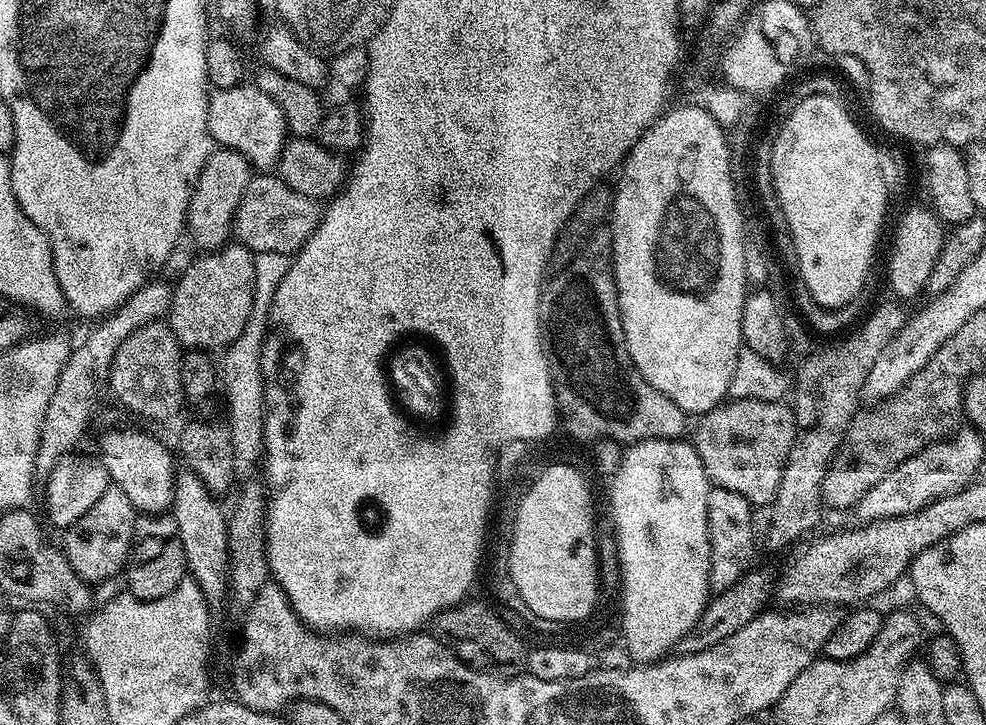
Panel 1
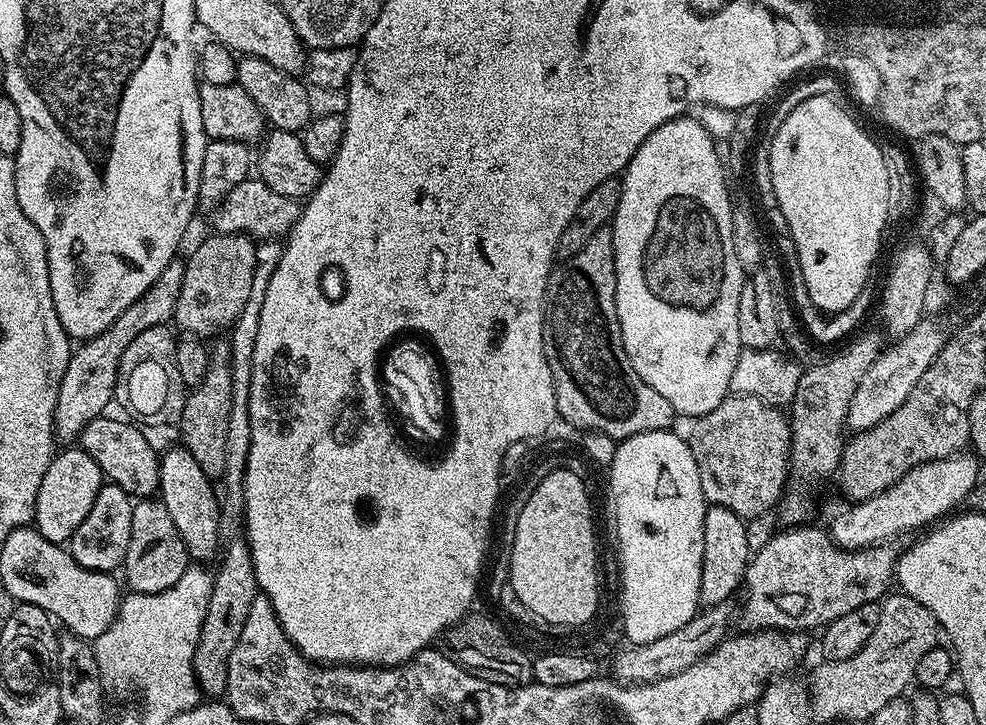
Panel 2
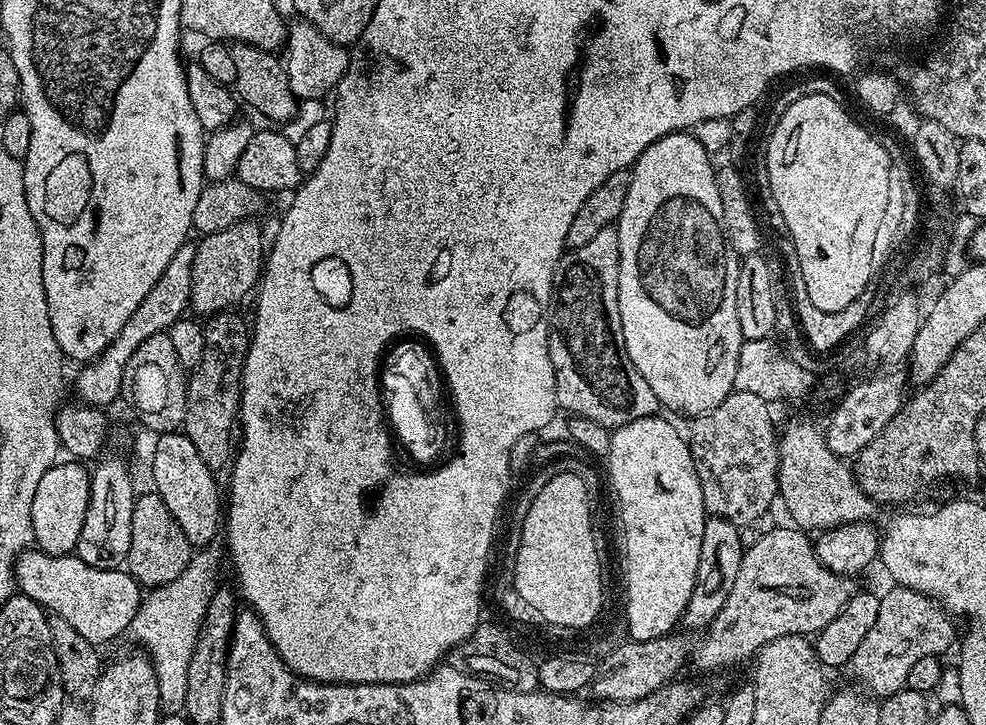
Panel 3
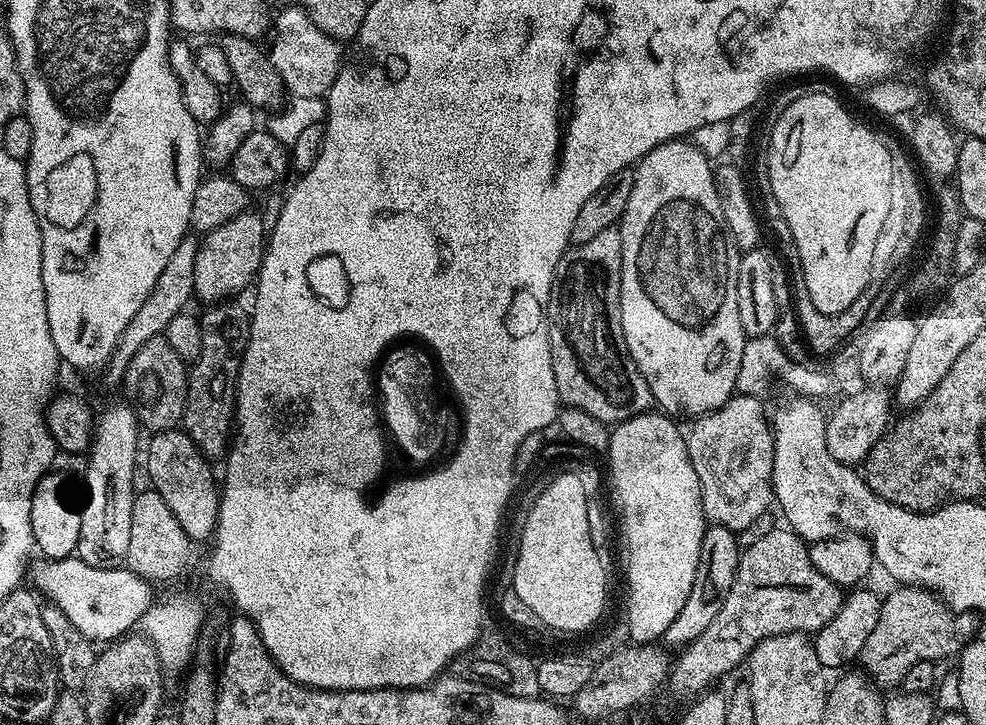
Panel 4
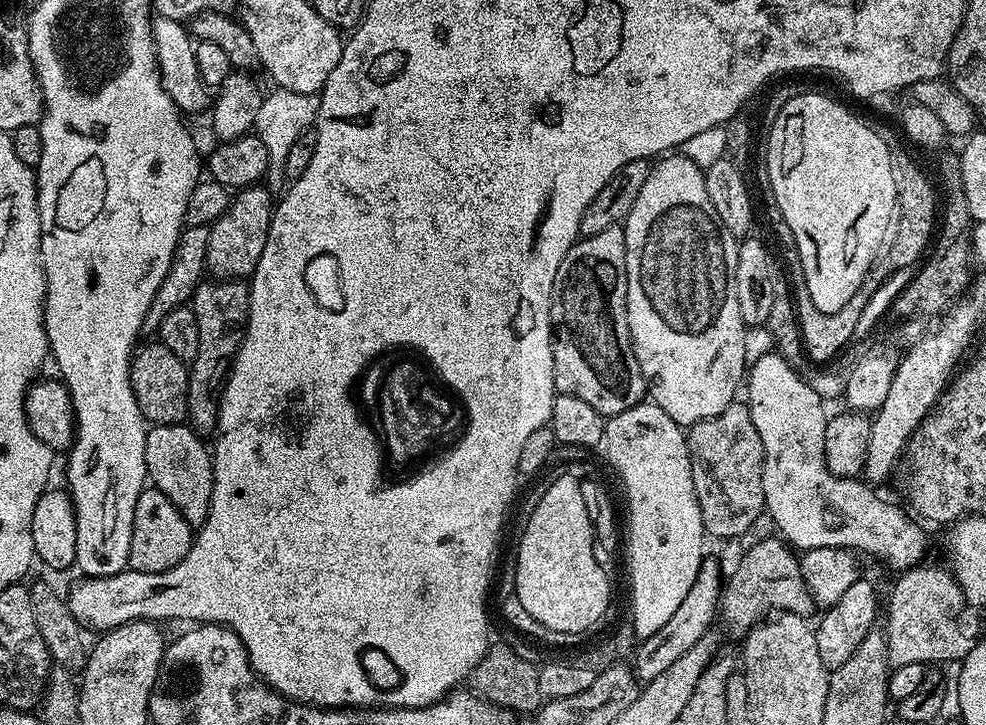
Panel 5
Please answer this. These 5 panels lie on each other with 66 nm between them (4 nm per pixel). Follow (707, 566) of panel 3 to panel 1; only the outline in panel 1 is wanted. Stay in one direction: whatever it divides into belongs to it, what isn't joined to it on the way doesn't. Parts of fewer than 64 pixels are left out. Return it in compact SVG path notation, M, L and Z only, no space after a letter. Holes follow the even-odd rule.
M724 488L708 489L708 541L710 542L710 578L708 587L713 593L730 590L738 578L742 578L753 567L752 555L757 541L751 532L751 516L754 507L740 493L728 492Z

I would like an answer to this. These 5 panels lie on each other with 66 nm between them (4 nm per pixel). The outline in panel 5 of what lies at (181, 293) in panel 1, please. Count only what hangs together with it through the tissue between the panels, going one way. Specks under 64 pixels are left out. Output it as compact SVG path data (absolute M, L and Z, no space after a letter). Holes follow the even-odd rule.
M263 183L253 184L251 188L239 189L231 197L226 211L217 220L212 221L208 228L210 246L206 250L207 271L213 277L222 280L251 277L253 270L258 266L258 258L262 258L273 211L274 196Z

